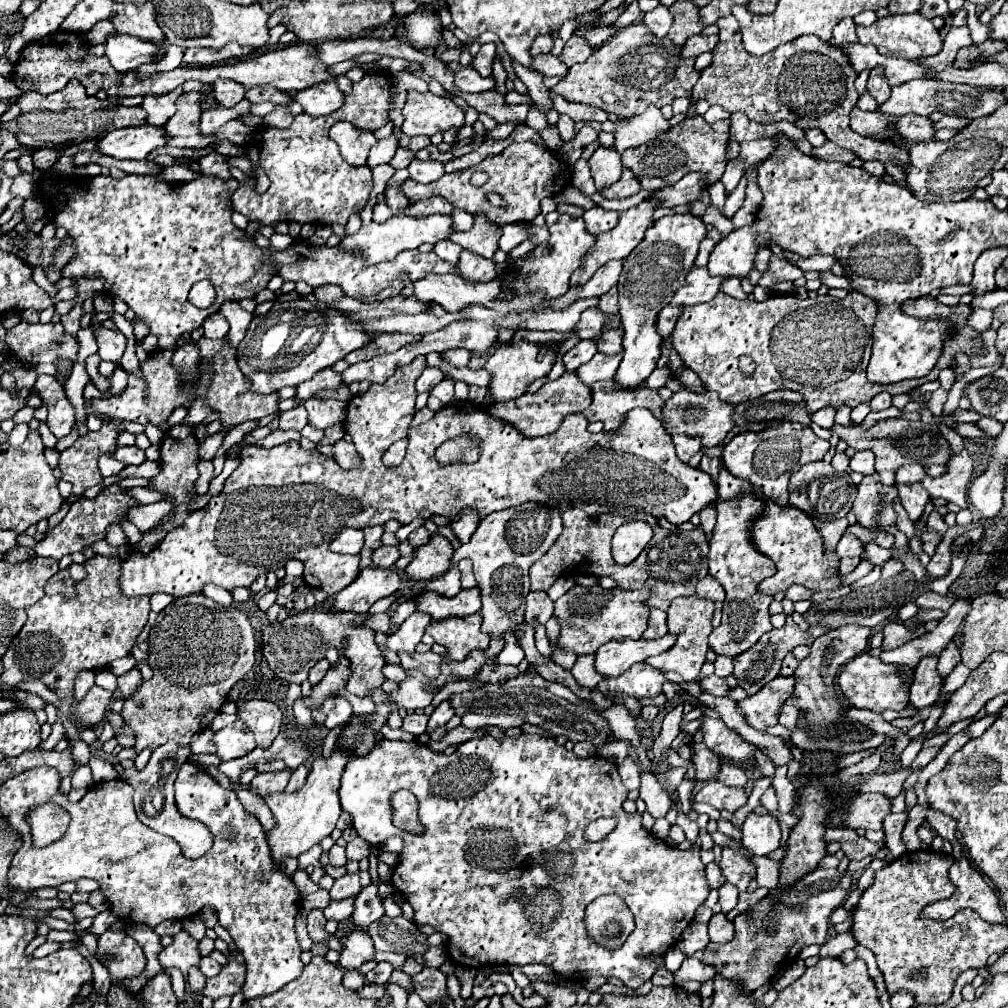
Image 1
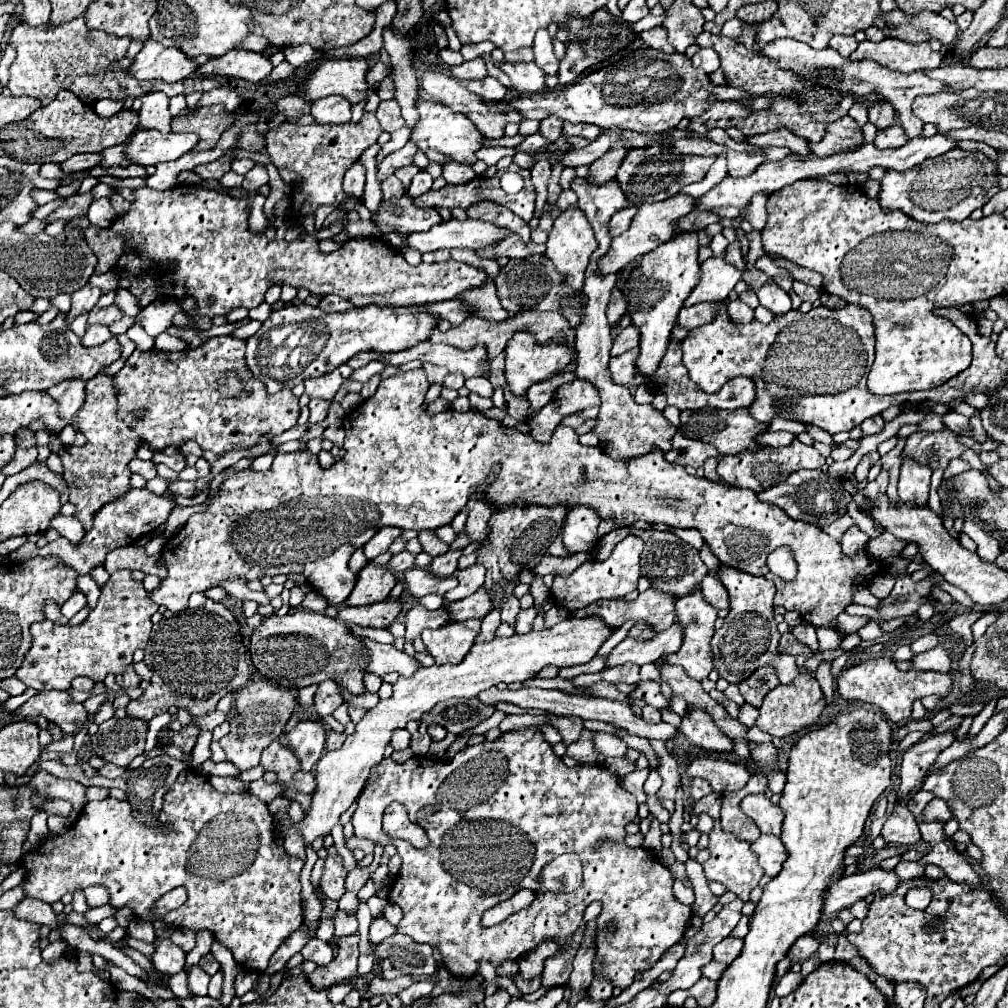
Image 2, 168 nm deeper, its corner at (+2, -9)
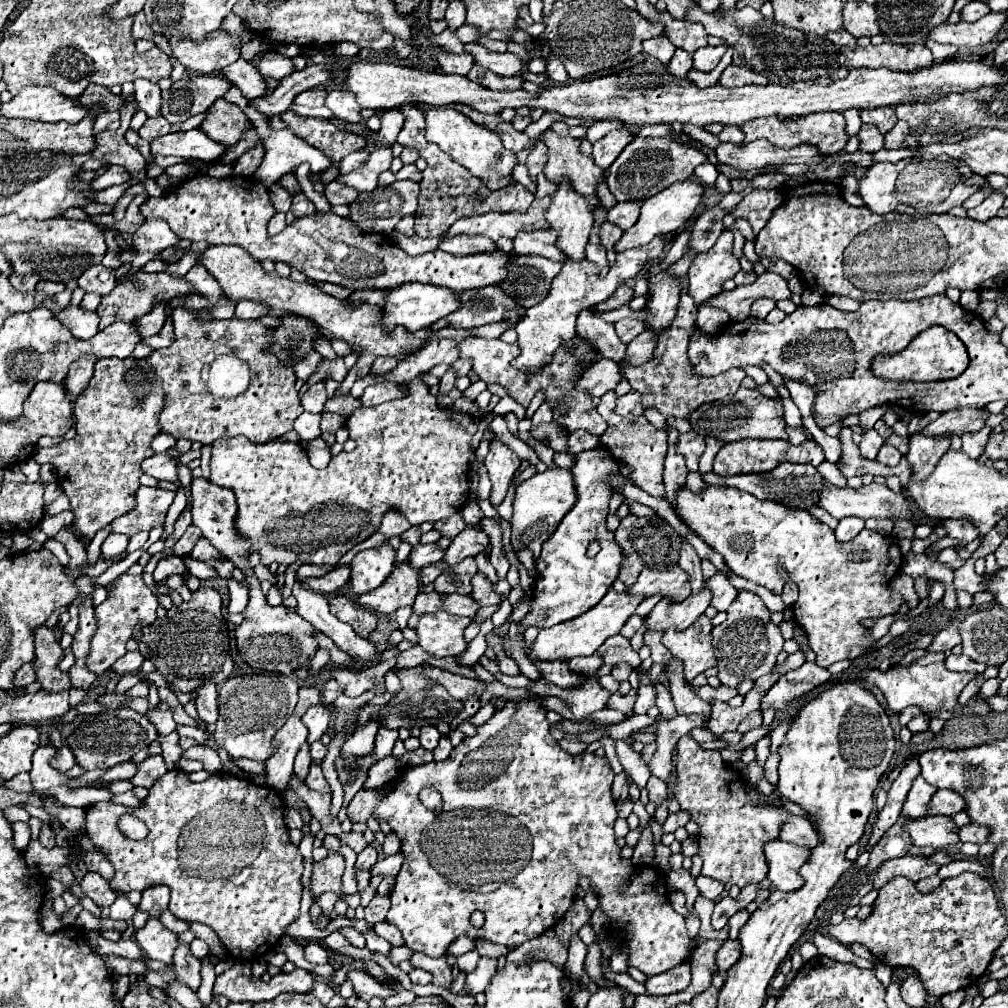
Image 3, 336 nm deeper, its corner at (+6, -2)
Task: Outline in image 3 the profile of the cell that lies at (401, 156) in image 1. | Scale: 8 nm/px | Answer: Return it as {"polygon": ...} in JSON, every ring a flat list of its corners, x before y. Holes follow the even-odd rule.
{"polygon":[[406,164,402,166,398,172,396,172,396,180,414,180,414,182,420,182,422,174,418,172,416,164]]}

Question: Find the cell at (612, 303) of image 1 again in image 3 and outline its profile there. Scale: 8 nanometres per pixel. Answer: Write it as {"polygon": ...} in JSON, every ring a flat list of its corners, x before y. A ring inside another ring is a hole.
{"polygon":[[622,284,622,286,618,286,616,288,616,292,608,298,608,300,604,300,604,302,600,302,600,304,596,304,596,312,610,312,610,310,616,310,616,308,620,308,620,306,624,306,624,304,628,304,630,302,630,298,632,298,632,288,630,286,626,286,626,284]]}

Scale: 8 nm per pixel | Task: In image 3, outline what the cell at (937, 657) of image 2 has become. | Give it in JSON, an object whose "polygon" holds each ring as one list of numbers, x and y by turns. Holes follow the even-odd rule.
{"polygon":[[950,654,950,656,946,658,946,668,954,670,954,672,974,672,974,674,980,674,980,672,984,672,986,666,980,664,980,662,970,660,970,658,964,656,964,654,960,654,960,656]]}

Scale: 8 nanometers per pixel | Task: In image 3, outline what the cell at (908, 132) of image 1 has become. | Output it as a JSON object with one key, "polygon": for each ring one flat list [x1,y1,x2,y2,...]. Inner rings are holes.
{"polygon":[[862,124,858,136,860,136,860,150,864,152,876,152,884,146,884,134,874,124]]}

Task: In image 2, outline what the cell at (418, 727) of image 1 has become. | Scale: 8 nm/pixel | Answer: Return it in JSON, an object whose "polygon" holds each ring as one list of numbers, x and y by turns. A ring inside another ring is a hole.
{"polygon":[[398,729,398,731,392,733,392,741,390,741,390,745,394,747,394,751,402,751,402,749,406,749,408,743,410,743,410,733,408,733,406,729]]}

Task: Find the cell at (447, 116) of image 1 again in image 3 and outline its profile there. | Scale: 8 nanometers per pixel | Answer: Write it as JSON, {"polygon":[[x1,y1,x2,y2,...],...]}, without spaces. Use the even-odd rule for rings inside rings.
{"polygon":[[432,108,426,114,426,140,438,144,444,152,448,152,458,164,468,168,476,178,480,178,490,190,504,188,510,184,510,172,516,166,516,156,512,150,506,150,498,138,488,128,474,124,468,116,462,116,454,108]]}

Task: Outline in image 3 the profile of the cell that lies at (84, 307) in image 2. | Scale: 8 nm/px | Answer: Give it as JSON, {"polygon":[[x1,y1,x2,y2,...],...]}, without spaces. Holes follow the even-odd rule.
{"polygon":[[102,264,90,266,90,268,78,278,78,288,82,288,84,292,96,292,96,294,100,294,100,296,106,296,114,286,116,286,114,270,104,268]]}

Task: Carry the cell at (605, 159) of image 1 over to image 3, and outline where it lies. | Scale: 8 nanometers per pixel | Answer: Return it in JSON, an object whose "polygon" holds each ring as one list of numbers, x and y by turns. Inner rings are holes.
{"polygon":[[628,128,608,132,604,138,600,138,598,142,594,142,594,152,592,152,594,162,602,170,608,170,608,166,618,158,618,154,626,148,626,144,632,142,632,138,634,136,632,136,632,132]]}

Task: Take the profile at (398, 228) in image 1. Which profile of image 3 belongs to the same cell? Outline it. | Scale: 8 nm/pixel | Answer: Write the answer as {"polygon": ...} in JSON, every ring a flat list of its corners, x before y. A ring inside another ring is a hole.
{"polygon":[[544,196,540,200,536,198,532,202,532,206,528,208,528,212,524,212,524,214,518,214,518,212,510,212,510,214,486,212,480,216,460,218,446,230,444,238,468,234,468,236,486,236,486,238,496,242,500,236,514,238,516,232,520,232,520,230,546,228,544,212,546,212,548,204,550,204,550,196]]}

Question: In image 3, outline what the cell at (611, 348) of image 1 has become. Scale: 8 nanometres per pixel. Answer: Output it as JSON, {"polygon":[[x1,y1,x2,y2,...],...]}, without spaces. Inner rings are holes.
{"polygon":[[632,318,618,320,618,322,614,324,614,328,616,328,616,332,618,332,620,342,624,342,624,344,628,344,630,340,634,340,642,330,646,330,644,322,640,322,640,320,632,320]]}

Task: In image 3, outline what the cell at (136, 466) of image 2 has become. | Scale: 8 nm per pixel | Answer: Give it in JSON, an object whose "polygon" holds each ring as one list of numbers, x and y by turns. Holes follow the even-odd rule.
{"polygon":[[154,454,148,460,142,460,142,472,148,476,154,476,158,480,168,480,178,484,178,474,176,474,176,464,170,454]]}

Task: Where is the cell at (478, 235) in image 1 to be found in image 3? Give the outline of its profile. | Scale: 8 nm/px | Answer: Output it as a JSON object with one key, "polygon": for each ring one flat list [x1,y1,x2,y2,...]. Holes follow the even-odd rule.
{"polygon":[[534,230,534,232,518,232,514,238,514,254,540,254,550,260,564,262,566,258,556,248,556,236,550,230]]}

